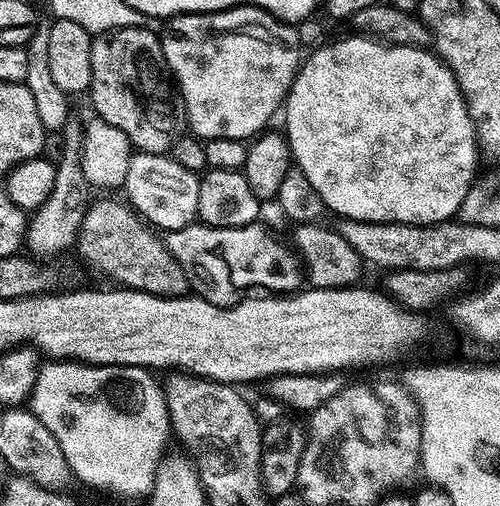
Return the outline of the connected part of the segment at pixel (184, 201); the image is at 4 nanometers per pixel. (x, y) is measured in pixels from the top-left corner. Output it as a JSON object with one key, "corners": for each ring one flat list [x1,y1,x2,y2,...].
{"corners":[[143,152,133,153,130,160,130,168,126,172,123,193,128,193,126,197,127,205,131,206,149,226,160,232,177,230,193,225,198,218,198,188,200,187,200,178,197,171,190,168,182,168,168,154,146,154]]}

